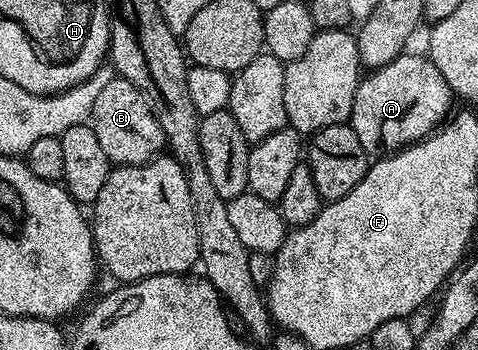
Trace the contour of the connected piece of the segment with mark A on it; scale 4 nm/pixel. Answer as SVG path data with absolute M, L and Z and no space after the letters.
M408 55L395 56L386 66L369 71L361 79L358 90L354 94L350 123L354 134L358 134L358 142L362 142L362 146L369 154L391 154L400 151L401 148L407 148L409 144L415 144L416 141L437 131L453 111L454 97L446 78L438 74L438 66L434 66L434 62L428 59L427 55Z

